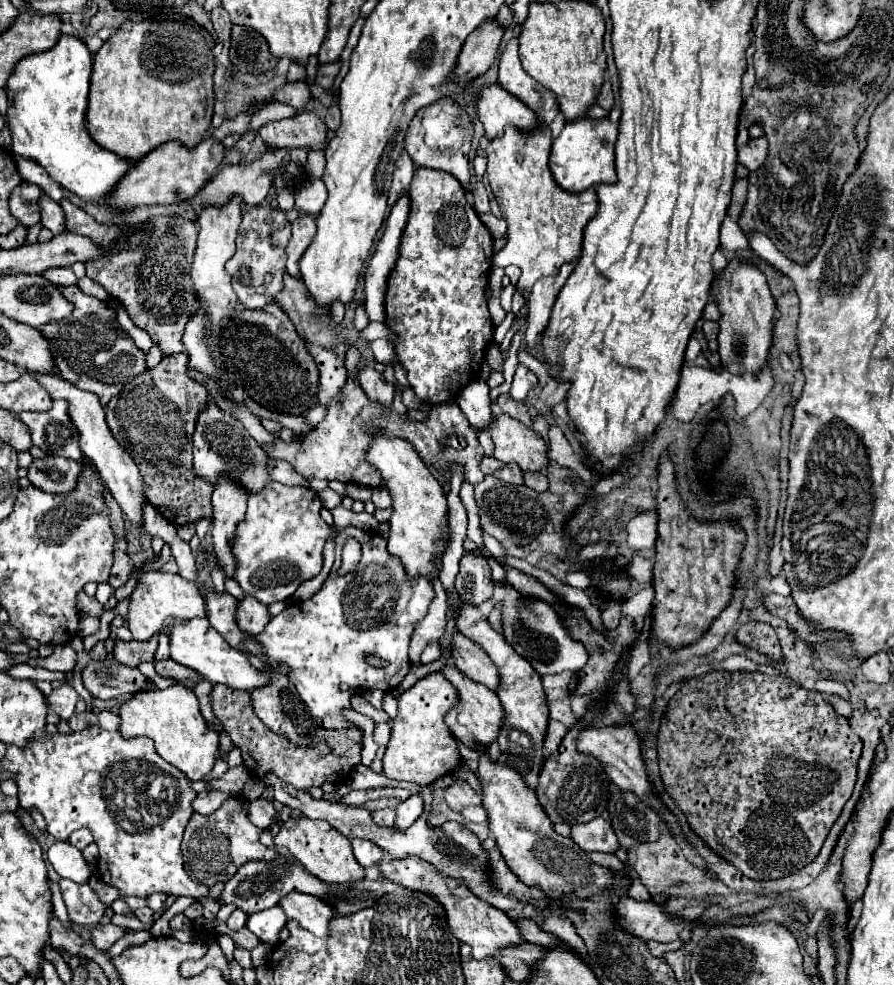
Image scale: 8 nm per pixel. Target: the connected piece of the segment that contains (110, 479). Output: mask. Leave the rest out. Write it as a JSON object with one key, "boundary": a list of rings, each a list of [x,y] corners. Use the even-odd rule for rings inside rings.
{"boundary":[[[34,373],[34,379],[38,383],[42,383],[42,387],[50,393],[52,399],[64,399],[68,401],[68,413],[70,413],[70,419],[74,421],[76,429],[78,429],[78,435],[80,435],[80,449],[82,453],[96,465],[102,481],[108,485],[108,489],[112,491],[114,499],[118,501],[122,513],[126,515],[126,519],[138,527],[138,529],[144,529],[142,527],[142,501],[146,499],[144,497],[144,483],[142,483],[142,475],[136,467],[136,463],[132,461],[132,457],[118,445],[118,441],[114,439],[114,435],[110,433],[106,421],[104,421],[104,407],[100,405],[98,397],[94,393],[88,393],[88,391],[82,391],[78,389],[76,385],[72,385],[70,381],[62,379],[62,377],[56,377],[56,375],[40,375],[40,373]]]}

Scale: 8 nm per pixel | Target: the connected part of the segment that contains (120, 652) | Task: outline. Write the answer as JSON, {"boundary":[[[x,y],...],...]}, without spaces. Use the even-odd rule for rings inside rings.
{"boundary":[[[158,635],[150,637],[150,641],[144,641],[144,643],[138,643],[138,641],[126,643],[126,641],[116,639],[114,657],[122,665],[138,667],[138,663],[142,663],[142,661],[154,661],[156,649],[158,649]]]}

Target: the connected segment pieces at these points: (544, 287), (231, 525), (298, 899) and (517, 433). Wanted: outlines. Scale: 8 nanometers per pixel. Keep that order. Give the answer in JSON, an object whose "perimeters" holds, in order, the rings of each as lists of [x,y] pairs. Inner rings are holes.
{"perimeters":[[[[566,263],[566,265],[560,267],[556,277],[544,277],[544,279],[538,279],[534,283],[532,293],[528,297],[528,309],[530,309],[528,329],[526,329],[528,347],[534,347],[534,345],[540,343],[542,333],[544,333],[544,329],[548,325],[550,311],[552,311],[552,305],[556,301],[556,295],[560,293],[560,289],[566,283],[572,269],[574,269],[574,263]]],[[[218,481],[218,485],[214,485],[212,541],[214,541],[214,555],[218,559],[218,565],[226,571],[226,577],[232,577],[236,569],[236,561],[230,551],[232,549],[230,539],[234,537],[236,525],[244,519],[246,499],[248,499],[246,489],[238,489],[234,481]]],[[[290,893],[278,901],[278,907],[288,915],[288,919],[296,921],[302,929],[318,935],[328,937],[330,935],[330,919],[336,917],[332,907],[326,905],[318,897],[308,897],[304,893]]],[[[496,413],[490,435],[494,441],[494,457],[498,461],[516,463],[522,471],[546,471],[548,449],[536,431],[506,413]]]]}

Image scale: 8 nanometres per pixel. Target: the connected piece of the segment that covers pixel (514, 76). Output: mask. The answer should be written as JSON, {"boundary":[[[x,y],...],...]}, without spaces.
{"boundary":[[[510,39],[502,51],[498,81],[508,93],[524,101],[544,123],[552,123],[552,119],[558,115],[560,109],[554,93],[550,89],[544,89],[538,81],[524,73],[518,59],[518,39]]]}

